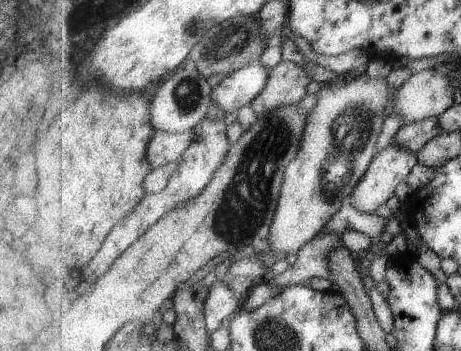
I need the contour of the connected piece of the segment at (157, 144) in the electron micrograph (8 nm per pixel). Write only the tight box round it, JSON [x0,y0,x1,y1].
[147,130,194,168]

